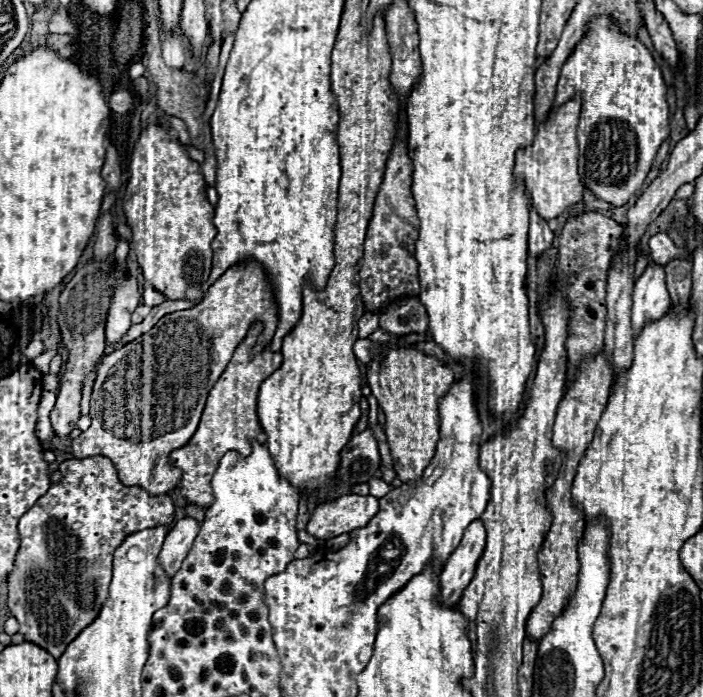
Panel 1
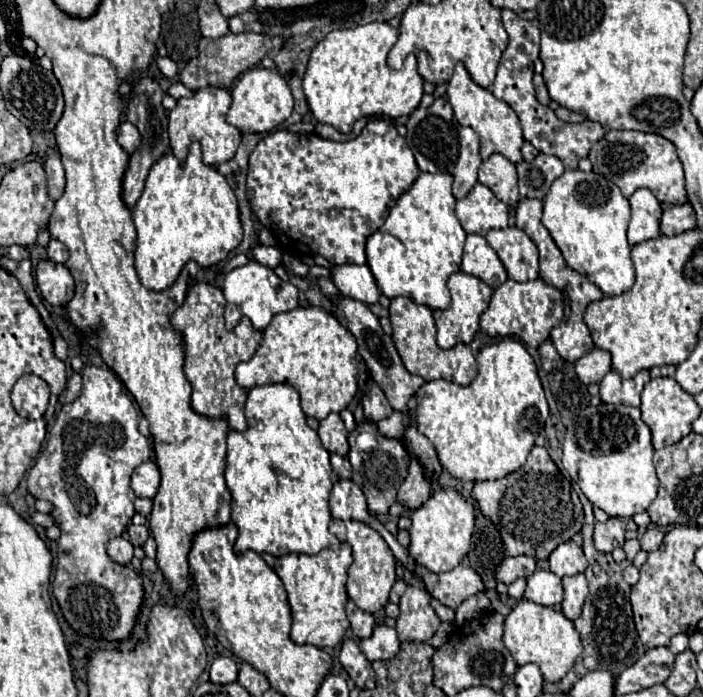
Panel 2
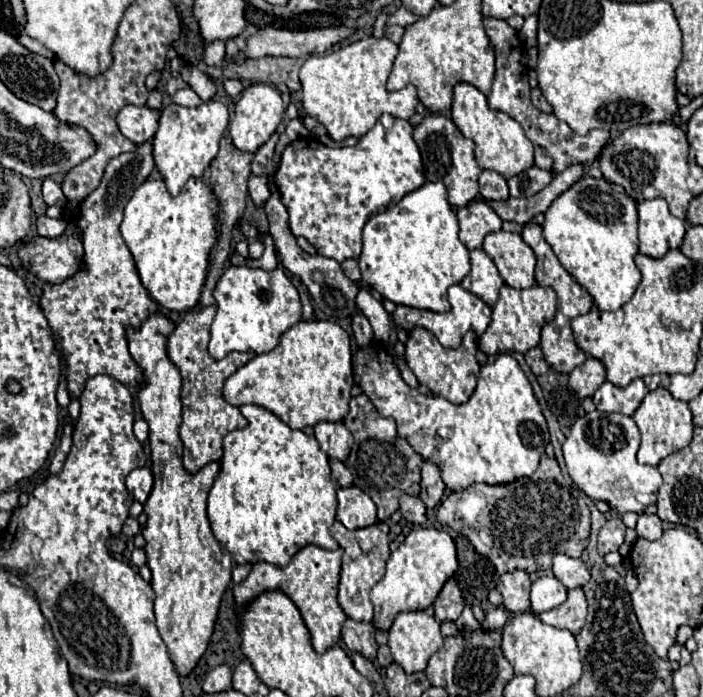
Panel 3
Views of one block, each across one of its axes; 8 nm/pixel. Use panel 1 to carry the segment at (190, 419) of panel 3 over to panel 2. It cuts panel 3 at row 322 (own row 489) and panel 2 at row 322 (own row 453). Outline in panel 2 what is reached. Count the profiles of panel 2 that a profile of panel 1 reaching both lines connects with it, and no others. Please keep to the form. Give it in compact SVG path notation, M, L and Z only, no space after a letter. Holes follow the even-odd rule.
M190 280L186 300L174 312L172 324L176 324L176 328L180 328L180 334L184 336L184 346L186 346L184 372L188 382L192 384L192 408L208 418L226 416L230 428L244 432L248 428L244 416L248 390L238 386L234 370L240 362L248 362L254 356L262 340L262 332L254 330L246 316L242 316L232 330L226 330L224 310L226 310L226 298L218 286L210 282Z

